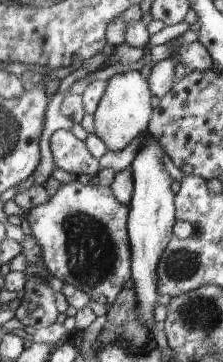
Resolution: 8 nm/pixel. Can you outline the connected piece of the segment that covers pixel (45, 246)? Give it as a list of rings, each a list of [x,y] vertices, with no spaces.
[[[78,178],[67,185],[61,184],[48,203],[33,207],[28,215],[31,234],[41,247],[43,263],[48,272],[65,284],[86,292],[91,296],[90,300],[113,305],[125,282],[132,277],[132,250],[127,228],[129,210],[128,203],[122,203],[110,186],[83,186]]]

